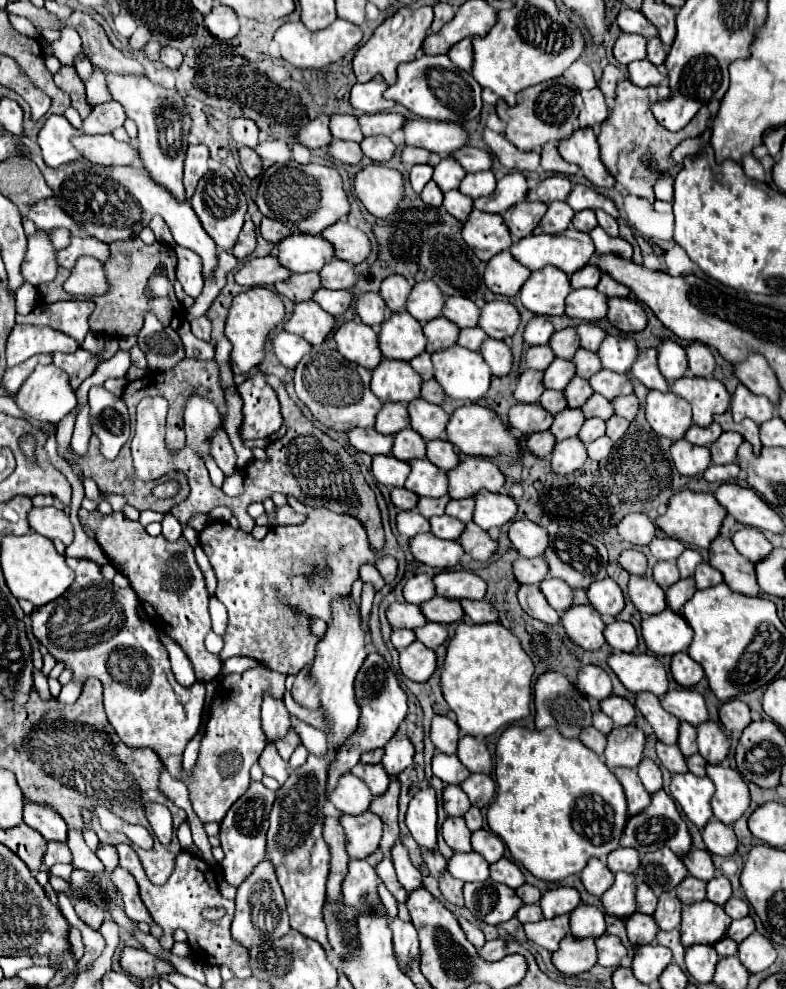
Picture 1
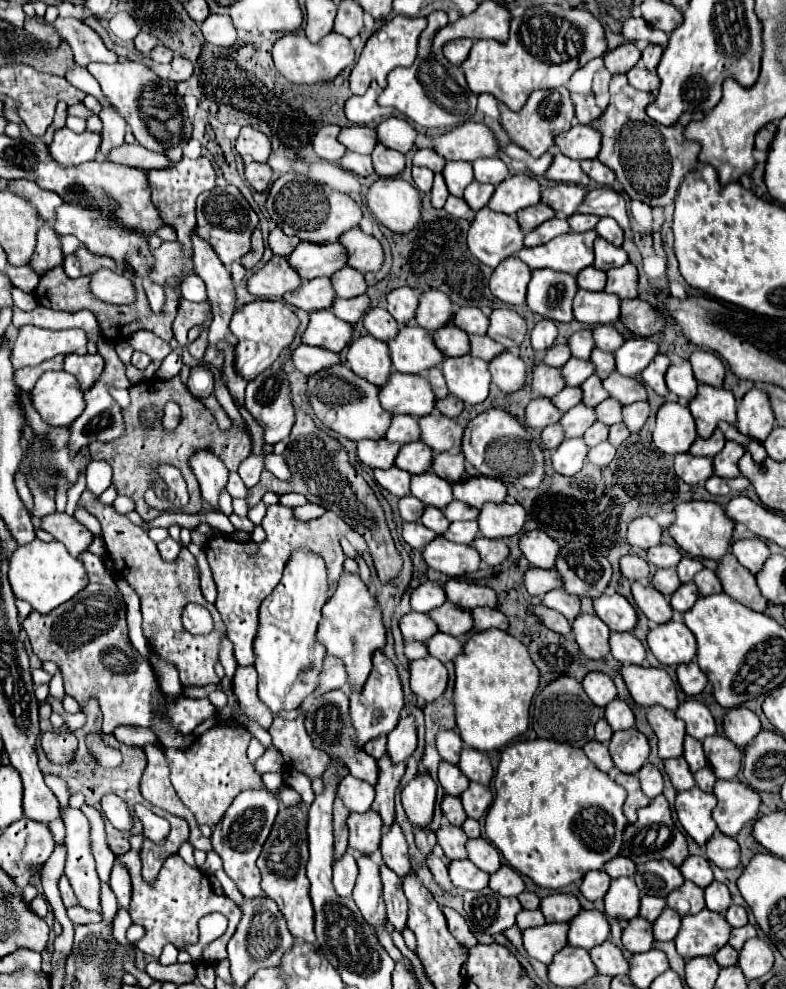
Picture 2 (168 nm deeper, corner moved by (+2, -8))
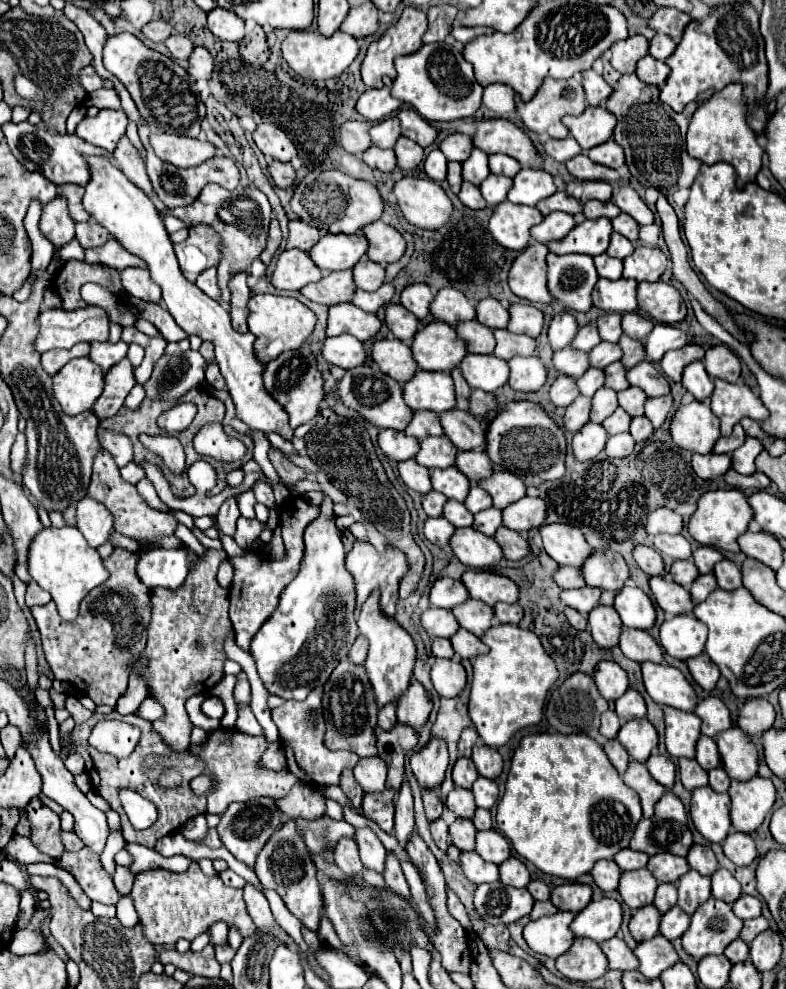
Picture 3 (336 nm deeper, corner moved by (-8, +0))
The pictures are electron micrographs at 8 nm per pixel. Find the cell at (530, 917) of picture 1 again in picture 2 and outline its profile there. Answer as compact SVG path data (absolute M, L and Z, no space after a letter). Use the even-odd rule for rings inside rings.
M522 910L518 916L516 916L516 924L520 930L526 930L526 928L534 928L534 926L542 926L546 920L542 916L540 910Z

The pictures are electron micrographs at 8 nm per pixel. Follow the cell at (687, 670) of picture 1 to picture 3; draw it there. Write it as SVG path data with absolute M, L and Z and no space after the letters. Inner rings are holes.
M706 652L690 658L686 664L688 664L688 670L698 686L702 686L708 692L716 686L718 678L720 678L720 670L716 668L716 664L712 664L712 660Z

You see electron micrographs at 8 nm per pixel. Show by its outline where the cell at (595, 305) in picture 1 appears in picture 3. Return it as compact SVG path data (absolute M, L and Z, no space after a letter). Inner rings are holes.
M600 278L596 282L596 288L592 290L592 302L596 308L606 310L606 312L634 312L636 310L636 280L626 280L620 278L616 282Z

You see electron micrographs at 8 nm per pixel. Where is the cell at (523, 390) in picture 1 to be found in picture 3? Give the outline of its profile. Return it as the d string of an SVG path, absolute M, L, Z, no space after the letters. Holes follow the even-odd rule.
M566 346L562 350L556 350L554 352L554 368L558 374L564 374L564 376L570 376L570 378L580 378L588 368L588 354L584 352L576 352L574 348Z

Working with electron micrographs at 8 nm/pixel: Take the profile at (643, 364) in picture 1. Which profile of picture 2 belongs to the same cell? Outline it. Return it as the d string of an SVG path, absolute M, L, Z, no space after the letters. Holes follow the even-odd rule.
M658 354L656 360L650 362L650 364L646 366L646 370L642 372L644 382L646 382L652 390L656 390L660 396L666 396L666 394L668 394L668 388L666 388L666 382L664 382L664 374L666 374L668 366L670 366L670 358L668 358L666 354Z

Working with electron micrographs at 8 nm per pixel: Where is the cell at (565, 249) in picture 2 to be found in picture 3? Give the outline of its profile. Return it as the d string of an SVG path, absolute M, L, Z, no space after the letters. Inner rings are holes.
M608 218L584 220L576 224L570 234L558 242L548 242L548 250L554 254L604 254L610 242L612 224Z

